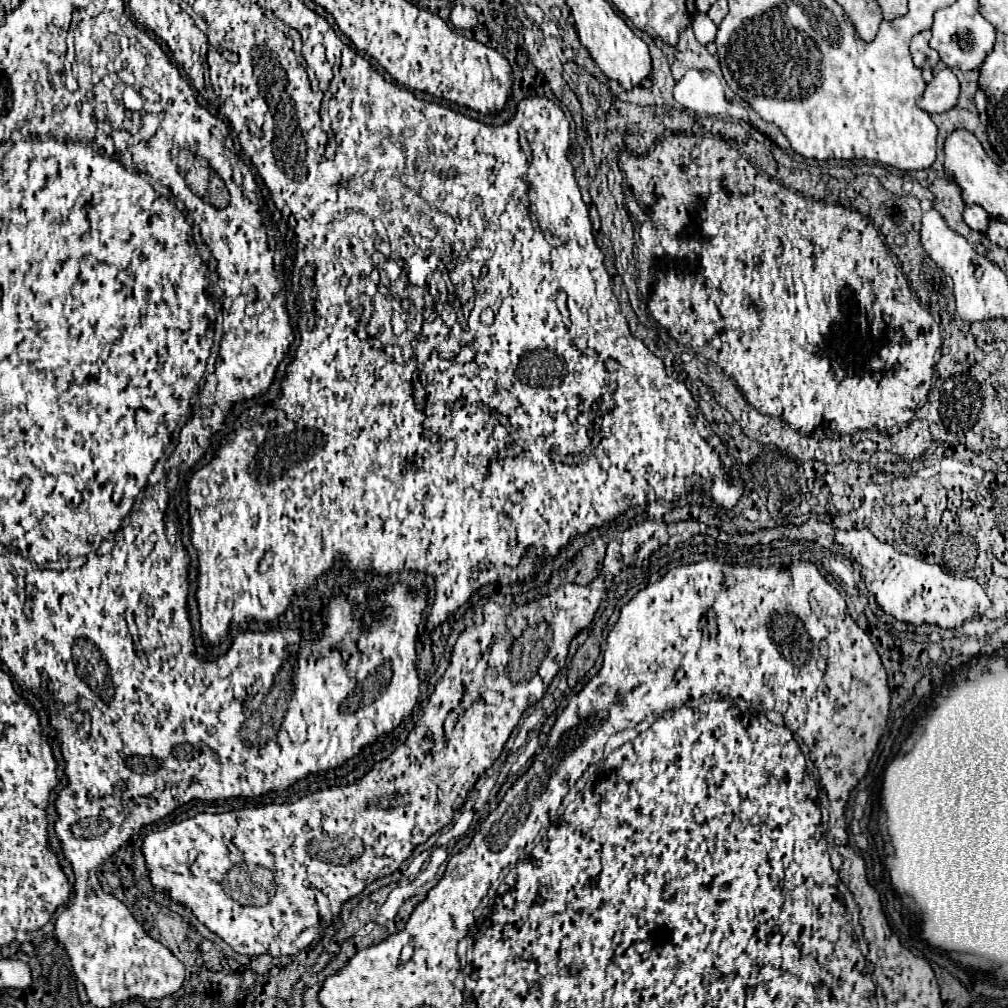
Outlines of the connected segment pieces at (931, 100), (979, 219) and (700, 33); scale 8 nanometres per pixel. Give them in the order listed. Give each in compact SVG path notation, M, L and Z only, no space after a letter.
M943 68L933 74L933 80L927 84L923 98L917 104L921 110L933 114L951 110L957 104L957 100L959 100L959 80L949 68Z
M971 204L971 206L965 206L965 212L963 212L963 218L965 218L965 224L971 228L971 230L977 230L977 232L987 232L989 228L989 214L977 206L977 204Z
M697 12L693 16L693 24L691 24L693 32L695 32L695 38L701 42L701 44L709 44L715 40L715 32L717 32L717 26L709 20L707 14L701 14Z

